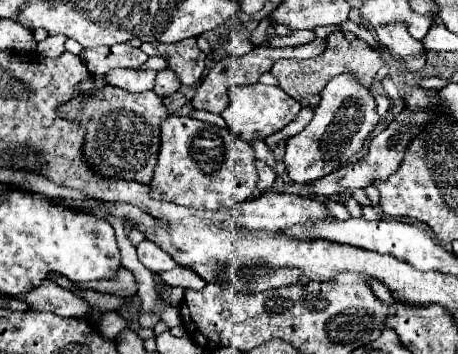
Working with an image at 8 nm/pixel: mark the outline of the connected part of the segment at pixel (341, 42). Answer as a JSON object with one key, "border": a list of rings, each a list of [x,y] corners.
{"border":[[[330,33],[328,35],[328,45],[326,51],[316,57],[316,59],[308,59],[308,61],[294,61],[294,59],[282,59],[276,61],[272,67],[272,75],[278,79],[278,87],[284,89],[288,95],[292,95],[294,99],[300,101],[302,107],[310,107],[316,109],[316,105],[320,103],[320,93],[326,87],[326,83],[334,77],[334,75],[342,75],[342,73],[350,73],[358,79],[358,83],[372,87],[374,85],[374,75],[378,73],[378,69],[384,65],[380,53],[376,49],[372,49],[366,41],[362,39],[354,39],[354,41],[346,41],[342,37],[342,33]]]}

